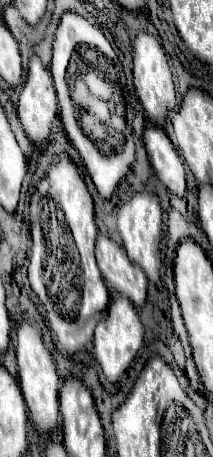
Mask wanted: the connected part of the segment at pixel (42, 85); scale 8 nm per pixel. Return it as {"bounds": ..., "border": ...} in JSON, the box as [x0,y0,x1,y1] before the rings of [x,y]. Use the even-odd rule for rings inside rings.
{"bounds":[17,55,57,147],"border":[[[37,55],[29,61],[27,81],[17,101],[17,117],[31,143],[45,147],[57,125],[57,97],[53,77]]]}

